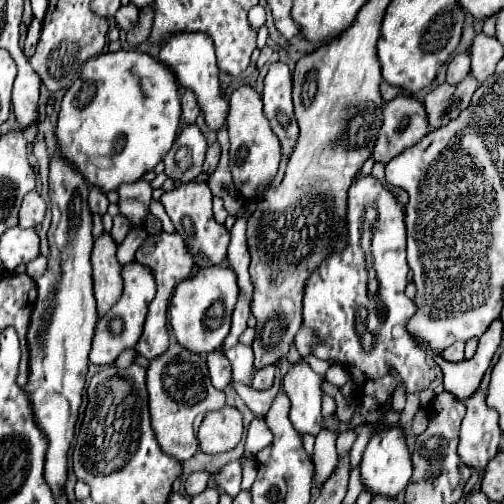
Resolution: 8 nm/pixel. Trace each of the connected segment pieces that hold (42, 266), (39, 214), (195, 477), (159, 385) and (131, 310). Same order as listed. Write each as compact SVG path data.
M40 255L40 257L36 257L32 263L28 263L28 269L26 269L26 271L28 271L28 275L30 275L32 279L38 279L38 277L46 271L46 263L48 263L48 259L46 259L46 257L42 257L42 255Z
M28 193L20 205L20 227L36 227L44 221L46 201L36 193Z
M198 471L198 473L192 473L192 475L186 479L186 483L184 483L186 493L188 493L190 497L200 495L200 493L206 489L208 479L210 479L210 473L208 473L208 471Z
M170 345L170 349L164 355L150 361L148 383L146 383L150 393L150 415L152 415L152 429L156 433L156 439L164 453L180 461L190 459L198 451L198 439L194 437L192 431L194 417L198 413L222 409L226 405L224 393L212 387L208 375L198 375L198 373L194 375L194 371L190 371L190 365L186 365L188 359L190 359L188 351L184 351L180 345Z
M136 261L122 267L122 279L124 279L124 293L122 293L120 301L96 325L96 335L94 335L94 343L92 343L92 351L90 351L90 361L94 365L112 365L114 359L124 349L134 349L134 345L138 343L138 339L142 335L148 305L156 293L156 285L154 285L152 275L148 273L148 267L142 267Z

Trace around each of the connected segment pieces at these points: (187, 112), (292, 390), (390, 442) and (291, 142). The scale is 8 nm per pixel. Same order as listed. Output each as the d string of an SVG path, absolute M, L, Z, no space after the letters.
M186 89L186 93L182 95L182 121L184 121L186 125L192 125L198 115L200 115L198 101L196 101L194 93L192 93L190 89Z
M300 361L290 367L282 379L284 393L290 399L290 421L300 435L318 435L322 429L322 375Z
M384 427L380 429L368 443L366 451L364 451L364 459L360 463L360 477L362 477L362 485L364 489L376 497L388 497L394 499L398 497L398 493L402 493L410 481L412 475L412 461L410 461L410 453L408 453L408 445L406 445L406 437L402 427Z
M274 63L264 79L264 115L270 121L272 131L280 139L282 155L290 157L296 145L298 135L298 123L294 119L294 107L292 107L292 73L288 65Z

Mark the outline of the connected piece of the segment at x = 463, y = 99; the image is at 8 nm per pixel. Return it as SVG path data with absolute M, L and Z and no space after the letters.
M468 75L458 85L442 83L436 89L432 89L424 97L424 107L426 107L426 113L428 113L430 131L446 125L452 119L456 119L460 115L460 111L468 107L476 87L478 87L476 79L472 75Z

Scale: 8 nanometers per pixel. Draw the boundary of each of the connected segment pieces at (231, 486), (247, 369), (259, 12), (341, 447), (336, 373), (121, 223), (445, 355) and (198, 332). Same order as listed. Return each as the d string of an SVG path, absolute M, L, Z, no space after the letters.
M230 461L216 473L212 473L216 485L226 491L230 497L236 497L240 493L240 481L242 481L242 461Z
M238 343L238 345L234 345L232 349L226 351L226 357L230 359L232 369L234 369L232 379L238 381L238 383L246 383L248 385L248 381L252 381L250 377L252 377L252 363L254 363L252 347Z
M260 5L252 7L252 9L250 9L250 13L248 13L248 21L250 21L252 29L254 29L254 31L258 31L258 29L264 25L264 21L266 21L266 15L264 15L264 7L260 7Z
M346 430L338 435L336 441L336 449L339 455L344 455L350 452L352 445L355 441L355 434L352 430Z
M330 367L328 371L326 371L326 381L328 383L332 383L332 385L336 385L336 387L340 387L340 385L344 385L350 377L348 377L348 373L342 369L342 367Z
M116 215L114 217L114 227L112 227L112 233L110 233L114 243L120 245L122 239L128 235L128 231L130 231L130 221L124 215Z
M458 341L458 343L454 343L452 347L444 349L440 355L442 355L442 359L444 359L444 361L458 363L458 361L462 361L462 359L464 359L464 343L462 343L462 341Z
M216 265L208 269L198 269L192 277L178 283L174 291L172 305L170 305L170 327L174 339L184 349L196 355L212 353L220 349L220 345L224 343L230 331L236 299L238 299L238 283L236 283L236 273L230 267Z

